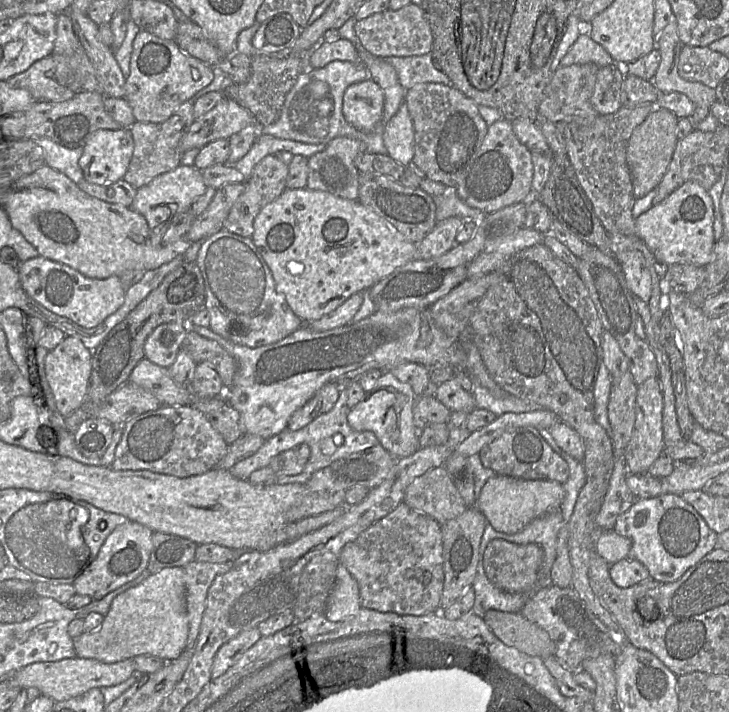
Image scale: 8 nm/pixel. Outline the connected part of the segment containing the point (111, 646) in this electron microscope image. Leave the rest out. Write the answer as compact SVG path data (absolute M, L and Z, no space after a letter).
M183 567L164 568L151 574L139 585L116 596L101 626L92 632L73 638L76 657L94 659L103 663L115 663L139 655L152 655L164 661L177 659L187 647L189 632L186 611L185 572Z

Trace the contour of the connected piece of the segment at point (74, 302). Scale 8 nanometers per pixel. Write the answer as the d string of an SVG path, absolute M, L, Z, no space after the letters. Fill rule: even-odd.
M43 256L21 263L18 272L22 288L32 299L84 328L94 328L100 325L125 301L126 291L122 287L120 277L116 275L106 279L88 278L66 264Z

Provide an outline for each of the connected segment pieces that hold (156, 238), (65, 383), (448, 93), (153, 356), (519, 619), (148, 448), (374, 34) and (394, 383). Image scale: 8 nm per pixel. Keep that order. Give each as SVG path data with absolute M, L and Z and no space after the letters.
M180 165L172 171L161 174L150 183L137 189L131 208L142 214L147 220L150 230L150 241L153 246L162 246L162 237L167 231L173 217L190 209L191 205L201 197L208 187L202 172L194 166Z
M65 336L63 341L49 351L45 359L45 372L53 393L57 410L67 417L83 403L89 388L92 352L75 336Z
M418 83L406 90L405 103L414 129L412 162L428 178L455 187L460 173L474 158L488 130L478 105L452 86Z
M169 322L157 326L145 342L144 357L161 367L170 367L178 356L188 330L186 323Z
M489 610L483 619L505 645L542 659L555 655L556 646L548 632L521 613Z
M160 406L124 424L111 467L117 471L149 470L185 478L216 468L228 447L221 434L194 406Z
M410 3L397 11L386 10L357 20L354 30L362 46L377 57L420 56L431 52L432 33L421 6Z
M383 372L374 387L366 391L360 402L349 411L348 424L356 431L373 432L379 444L395 458L410 456L420 448L420 429L415 426L412 415L416 397L407 383L399 381L390 372Z

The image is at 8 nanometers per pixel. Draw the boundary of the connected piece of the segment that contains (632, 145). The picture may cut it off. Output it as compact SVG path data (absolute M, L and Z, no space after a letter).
M655 107L649 116L633 131L627 145L627 165L631 174L636 199L656 189L671 161L676 147L678 118L669 110Z

